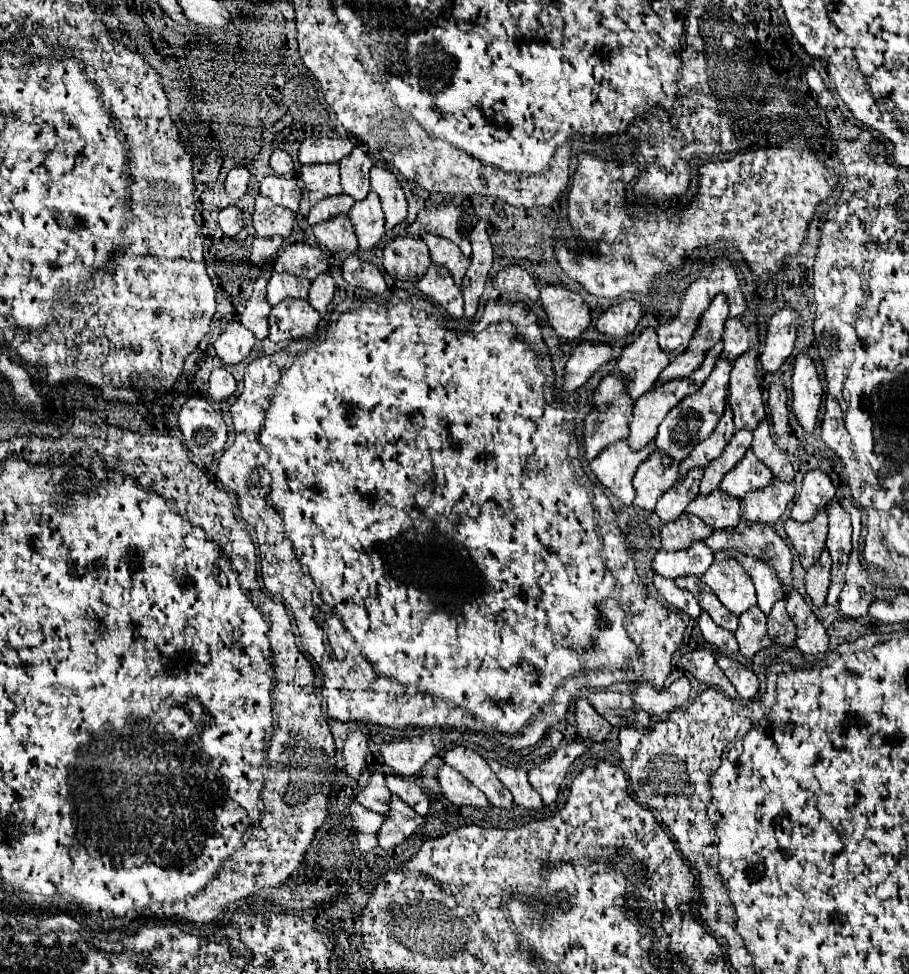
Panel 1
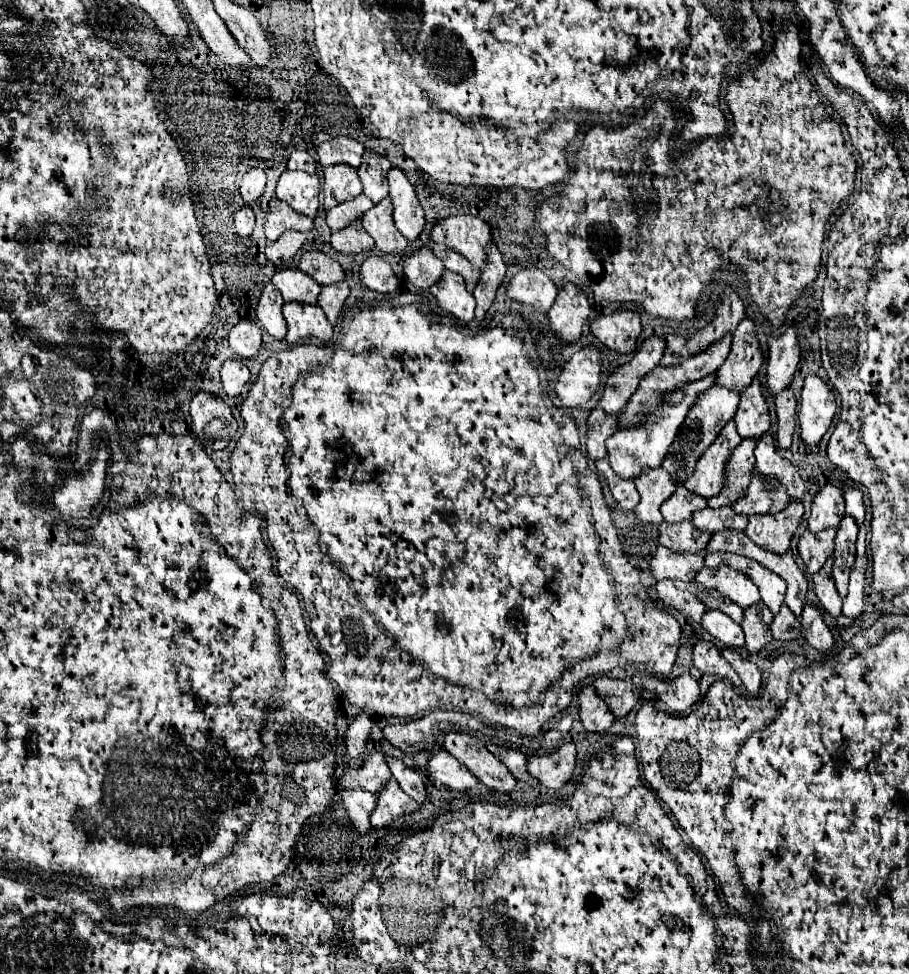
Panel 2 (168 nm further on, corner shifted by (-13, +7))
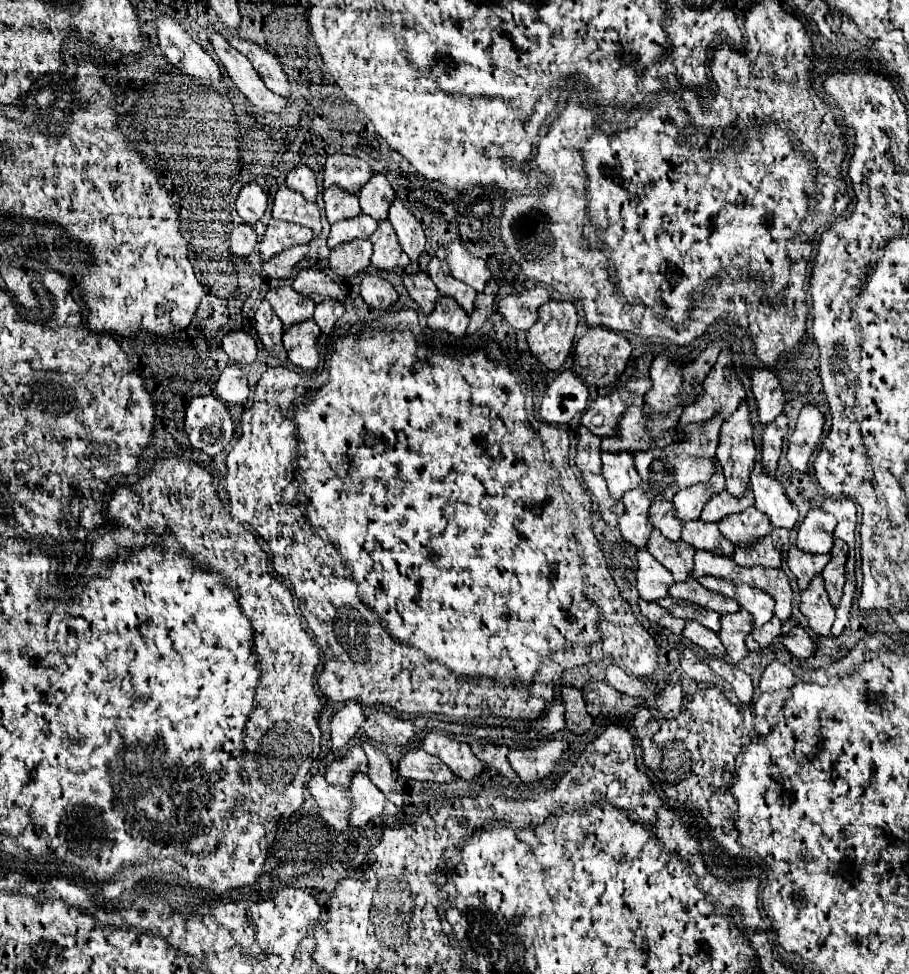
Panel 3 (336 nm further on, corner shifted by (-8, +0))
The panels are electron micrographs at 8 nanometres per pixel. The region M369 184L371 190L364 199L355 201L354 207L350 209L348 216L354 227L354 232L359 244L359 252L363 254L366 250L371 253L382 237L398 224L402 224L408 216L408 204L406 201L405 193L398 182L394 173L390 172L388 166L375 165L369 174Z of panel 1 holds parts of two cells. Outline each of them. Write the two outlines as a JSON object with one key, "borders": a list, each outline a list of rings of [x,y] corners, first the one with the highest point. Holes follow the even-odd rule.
{"borders":[[[[375,165],[369,174],[370,188],[381,200],[381,208],[385,214],[385,231],[390,233],[398,224],[402,224],[408,216],[408,204],[405,193],[394,173],[388,166]]],[[[369,190],[364,199],[355,201],[348,216],[358,240],[359,252],[363,254],[363,250],[369,250],[371,253],[386,234],[385,214],[378,194]]]]}

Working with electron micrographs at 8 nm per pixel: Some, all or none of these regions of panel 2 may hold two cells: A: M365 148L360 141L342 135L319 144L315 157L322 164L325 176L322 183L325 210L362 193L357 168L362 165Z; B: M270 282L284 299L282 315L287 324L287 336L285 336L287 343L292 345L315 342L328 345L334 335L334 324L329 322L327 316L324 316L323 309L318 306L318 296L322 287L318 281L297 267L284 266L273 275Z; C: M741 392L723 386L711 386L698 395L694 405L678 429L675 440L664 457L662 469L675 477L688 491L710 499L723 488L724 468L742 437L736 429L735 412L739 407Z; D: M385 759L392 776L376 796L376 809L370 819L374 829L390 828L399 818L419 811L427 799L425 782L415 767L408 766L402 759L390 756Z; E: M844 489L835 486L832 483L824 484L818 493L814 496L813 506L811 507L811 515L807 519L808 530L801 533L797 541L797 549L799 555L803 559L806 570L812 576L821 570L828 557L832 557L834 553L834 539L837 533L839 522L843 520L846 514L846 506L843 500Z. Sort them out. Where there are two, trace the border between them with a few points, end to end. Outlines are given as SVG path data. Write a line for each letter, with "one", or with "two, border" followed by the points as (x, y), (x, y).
A: two, border (323, 168), (336, 163), (347, 163), (351, 167), (356, 168)
B: two, border (284, 302), (301, 303), (317, 304)
C: two, border (733, 419), (731, 418), (718, 432), (717, 436), (697, 459), (693, 472), (683, 483)
D: two, border (391, 776), (405, 792), (420, 804)
E: two, border (836, 528), (827, 527), (818, 532), (808, 530)

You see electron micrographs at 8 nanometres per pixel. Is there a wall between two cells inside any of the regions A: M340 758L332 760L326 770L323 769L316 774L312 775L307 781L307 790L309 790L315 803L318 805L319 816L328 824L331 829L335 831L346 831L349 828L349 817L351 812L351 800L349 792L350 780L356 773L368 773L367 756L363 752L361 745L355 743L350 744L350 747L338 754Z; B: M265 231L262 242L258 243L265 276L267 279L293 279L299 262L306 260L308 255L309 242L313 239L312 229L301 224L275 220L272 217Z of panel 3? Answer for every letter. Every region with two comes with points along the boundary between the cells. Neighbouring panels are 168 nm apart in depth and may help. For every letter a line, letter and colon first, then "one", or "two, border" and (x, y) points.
A: two, border (322, 771), (322, 775), (329, 783), (346, 785), (348, 787)
B: two, border (308, 244), (288, 247), (264, 262)

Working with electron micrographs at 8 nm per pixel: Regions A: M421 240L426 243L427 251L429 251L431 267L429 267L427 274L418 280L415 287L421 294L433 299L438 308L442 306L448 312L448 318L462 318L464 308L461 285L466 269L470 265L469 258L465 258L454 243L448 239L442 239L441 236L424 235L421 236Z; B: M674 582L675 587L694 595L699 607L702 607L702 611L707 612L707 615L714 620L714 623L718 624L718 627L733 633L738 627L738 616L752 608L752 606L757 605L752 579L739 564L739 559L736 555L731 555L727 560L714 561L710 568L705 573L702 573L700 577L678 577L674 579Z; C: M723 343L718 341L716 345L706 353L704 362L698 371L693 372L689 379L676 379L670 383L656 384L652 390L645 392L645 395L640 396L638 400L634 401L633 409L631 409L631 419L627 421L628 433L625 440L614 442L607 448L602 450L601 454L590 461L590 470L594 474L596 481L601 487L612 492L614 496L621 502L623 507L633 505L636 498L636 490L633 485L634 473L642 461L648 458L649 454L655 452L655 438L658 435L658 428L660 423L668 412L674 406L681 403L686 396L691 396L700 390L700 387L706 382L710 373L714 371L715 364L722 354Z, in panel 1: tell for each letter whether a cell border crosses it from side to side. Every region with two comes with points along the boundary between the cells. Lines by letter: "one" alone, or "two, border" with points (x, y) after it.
A: two, border (431, 265), (444, 267), (450, 274), (453, 282), (460, 287)
B: two, border (700, 577), (717, 599), (737, 616)
C: two, border (625, 438), (625, 441), (632, 450), (642, 450), (651, 442), (654, 443)

